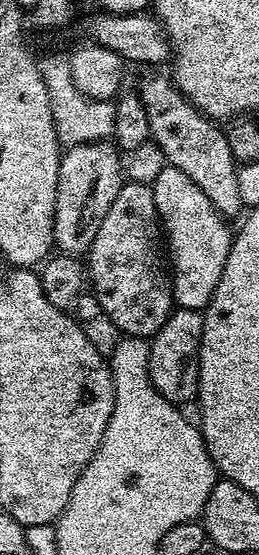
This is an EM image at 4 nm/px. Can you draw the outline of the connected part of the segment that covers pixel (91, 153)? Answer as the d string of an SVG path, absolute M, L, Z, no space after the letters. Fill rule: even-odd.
M97 140L61 153L54 211L54 248L59 253L77 257L89 253L96 230L100 230L100 222L104 222L104 214L108 214L108 206L120 194L123 183L124 160L113 143Z

